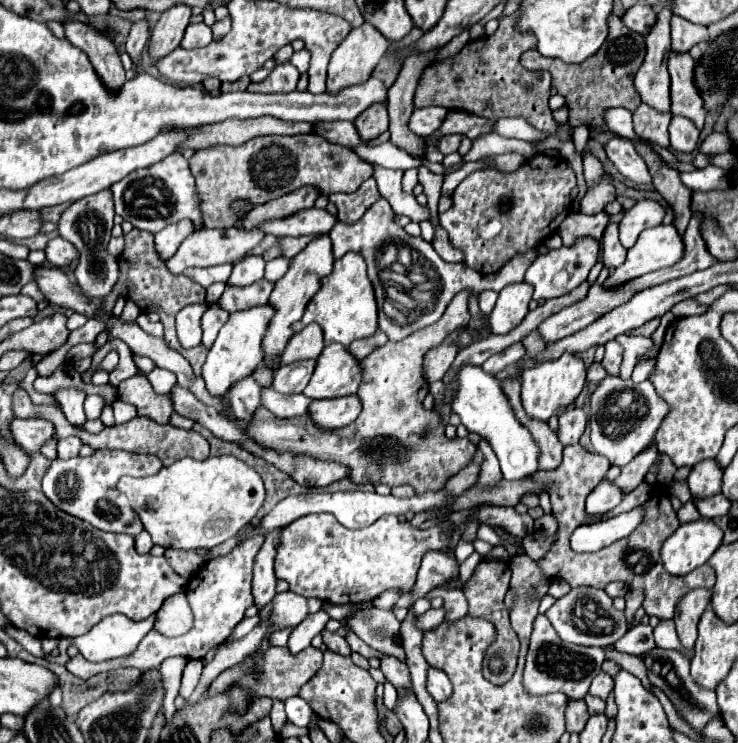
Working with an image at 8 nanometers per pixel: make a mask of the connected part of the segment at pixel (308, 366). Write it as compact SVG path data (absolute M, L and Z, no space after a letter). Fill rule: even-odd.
M304 360L276 368L272 388L282 394L300 394L314 372L314 364L316 360Z

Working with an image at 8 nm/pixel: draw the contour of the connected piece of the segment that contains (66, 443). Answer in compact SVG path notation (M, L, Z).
M68 436L64 440L58 440L58 456L60 458L74 458L80 454L80 448L82 448L82 440L78 436Z

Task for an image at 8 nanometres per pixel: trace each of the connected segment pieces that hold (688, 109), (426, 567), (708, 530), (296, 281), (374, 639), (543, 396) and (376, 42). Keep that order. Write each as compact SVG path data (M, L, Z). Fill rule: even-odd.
M670 52L668 72L672 78L672 88L670 88L672 114L690 118L698 126L698 130L702 130L706 112L702 108L700 94L692 84L692 68L694 68L694 60L688 52Z
M428 550L422 558L422 566L418 570L418 578L416 584L412 588L412 592L401 596L392 609L394 608L410 608L410 604L414 604L418 598L424 598L432 588L444 584L446 580L454 578L454 574L458 572L458 566L454 560L450 560L446 554L436 552L436 550Z
M710 520L680 526L662 546L662 564L668 574L684 576L708 562L722 544L722 532Z
M320 234L302 252L298 252L296 256L290 258L288 272L274 284L274 290L270 294L270 304L276 308L276 314L270 320L268 332L264 336L264 360L272 368L276 368L276 356L284 350L284 344L294 334L292 328L290 328L292 322L298 322L302 318L304 308L310 302L310 298L314 296L314 292L318 292L322 278L328 276L328 272L332 272L332 264L334 264L334 258L332 258L330 236L328 234Z
M358 604L362 610L358 610L354 616L346 620L346 624L374 650L378 652L392 652L392 656L402 656L404 660L404 650L402 650L402 640L400 640L400 620L392 614L392 610L380 610L376 606L368 604Z
M564 352L558 360L544 360L522 372L522 406L530 418L548 420L560 408L568 406L582 392L586 382L584 362L570 352Z
M368 22L354 28L334 50L328 66L328 92L360 84L370 78L372 70L388 50L388 40Z

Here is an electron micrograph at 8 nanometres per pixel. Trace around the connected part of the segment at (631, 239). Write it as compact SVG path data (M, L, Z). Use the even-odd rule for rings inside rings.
M640 200L634 202L630 210L626 210L620 222L620 242L624 248L632 248L642 230L660 226L666 216L666 208L656 200Z

